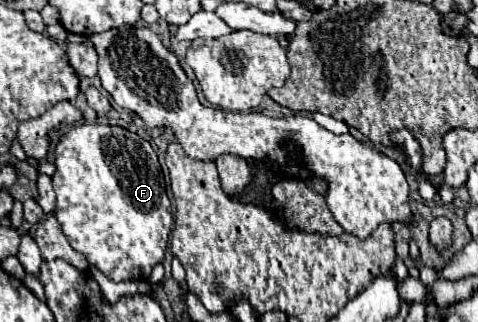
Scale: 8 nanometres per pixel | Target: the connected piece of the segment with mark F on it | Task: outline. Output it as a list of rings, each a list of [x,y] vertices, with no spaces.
[[[80,124],[74,126],[68,134],[64,134],[56,144],[54,166],[56,166],[56,172],[52,176],[56,192],[54,214],[70,246],[82,252],[86,260],[94,264],[112,282],[148,280],[152,268],[164,258],[168,236],[174,224],[160,162],[150,142],[120,126]]]

